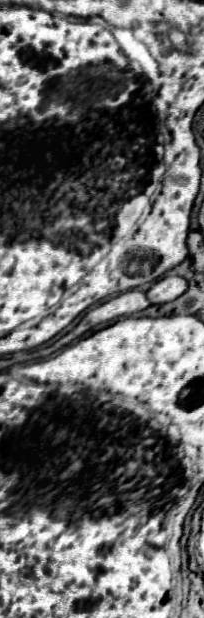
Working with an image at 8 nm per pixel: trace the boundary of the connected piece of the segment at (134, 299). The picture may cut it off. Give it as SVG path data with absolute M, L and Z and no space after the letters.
M127 291L123 295L117 295L105 303L101 303L99 307L87 311L83 315L83 319L77 323L75 329L71 329L67 335L63 335L59 341L55 341L49 349L45 349L45 353L53 353L69 343L73 343L75 339L79 339L81 335L85 335L87 331L95 329L97 325L103 325L107 321L113 321L113 319L119 319L119 317L129 317L129 315L135 315L135 313L141 313L143 309L147 309L151 303L149 299L145 297L145 293L141 291Z

